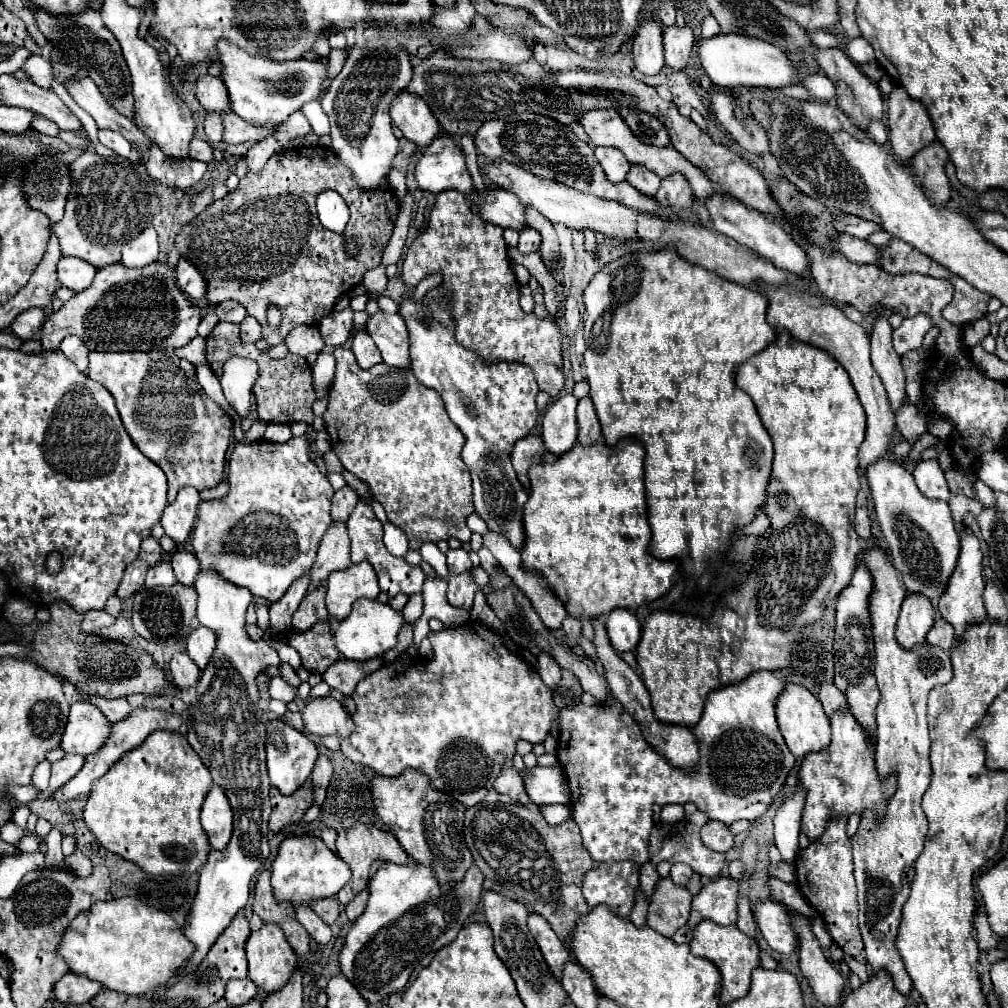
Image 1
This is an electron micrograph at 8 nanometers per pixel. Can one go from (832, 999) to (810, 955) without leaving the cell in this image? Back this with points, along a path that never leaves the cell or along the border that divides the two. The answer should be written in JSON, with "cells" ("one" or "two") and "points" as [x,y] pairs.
{"cells":"one","points":[[827,975]]}

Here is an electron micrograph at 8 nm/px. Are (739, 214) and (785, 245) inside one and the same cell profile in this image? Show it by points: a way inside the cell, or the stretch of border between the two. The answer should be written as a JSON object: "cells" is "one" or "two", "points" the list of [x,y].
{"cells":"one","points":[[781,241]]}

